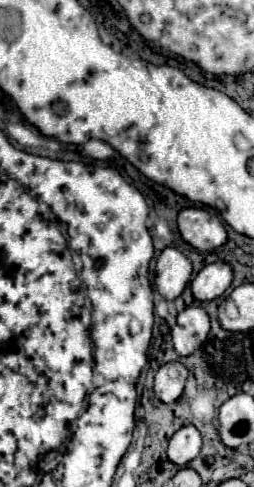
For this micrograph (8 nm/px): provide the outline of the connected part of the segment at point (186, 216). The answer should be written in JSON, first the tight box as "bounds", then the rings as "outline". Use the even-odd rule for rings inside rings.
{"bounds":[178,207,226,251],"outline":[[[186,207],[178,213],[178,229],[186,243],[198,251],[212,251],[226,243],[226,229],[220,215],[200,209]]]}

